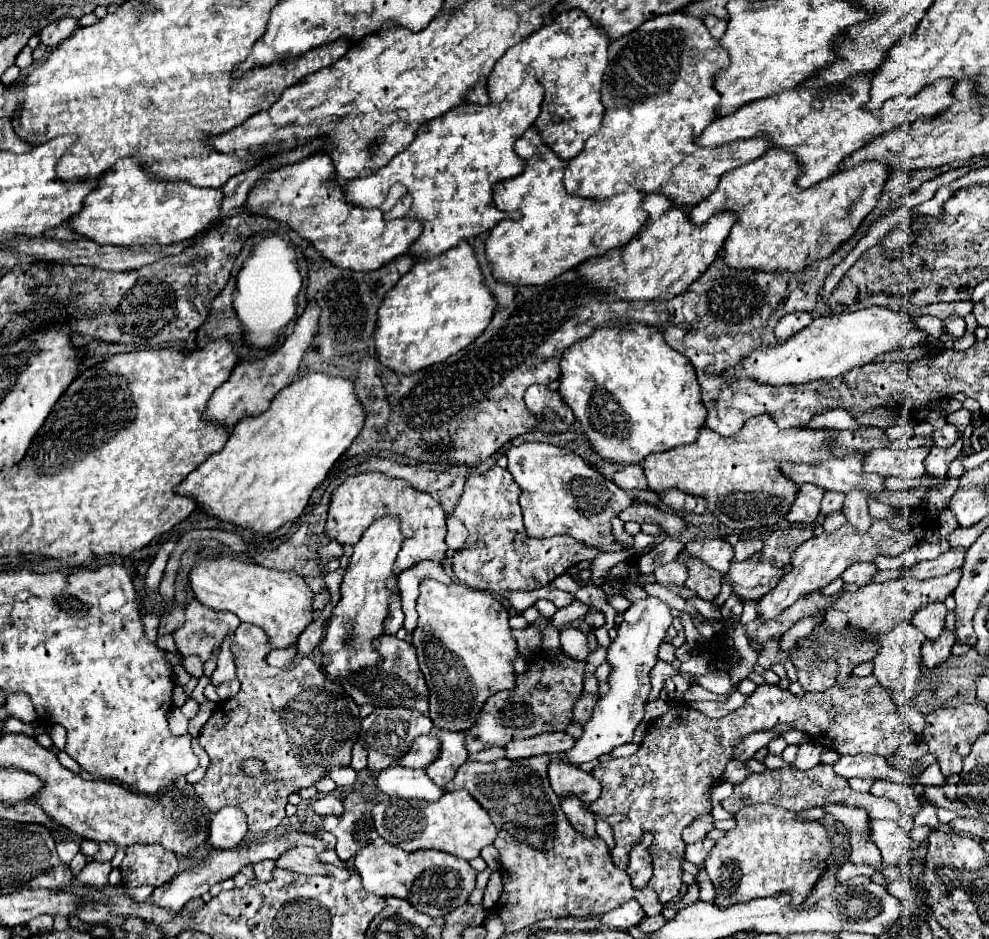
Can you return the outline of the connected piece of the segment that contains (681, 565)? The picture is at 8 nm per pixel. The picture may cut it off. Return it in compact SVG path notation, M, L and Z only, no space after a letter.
M675 558L659 568L655 568L655 578L657 582L661 584L667 584L667 582L675 582L675 584L683 584L687 580L687 566L681 558Z

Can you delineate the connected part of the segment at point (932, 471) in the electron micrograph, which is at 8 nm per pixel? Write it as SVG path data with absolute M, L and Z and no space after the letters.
M959 436L957 442L949 448L937 448L937 446L931 448L931 452L927 456L927 462L925 462L927 474L937 476L937 478L945 478L951 460L961 454L961 448L963 448L963 436Z

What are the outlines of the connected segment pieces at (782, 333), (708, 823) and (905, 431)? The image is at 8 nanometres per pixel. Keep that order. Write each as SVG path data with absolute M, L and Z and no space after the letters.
M791 312L791 314L785 314L785 316L781 316L781 320L777 322L773 334L775 334L777 340L783 340L783 338L787 338L789 334L799 332L799 328L803 330L811 320L813 320L813 316L811 316L809 312Z
M711 814L703 816L703 818L697 818L685 832L683 832L683 842L685 844L693 844L693 842L699 842L707 836L707 832L713 830L713 818Z
M889 426L885 428L885 434L893 440L893 438L911 438L913 436L913 428L911 426Z

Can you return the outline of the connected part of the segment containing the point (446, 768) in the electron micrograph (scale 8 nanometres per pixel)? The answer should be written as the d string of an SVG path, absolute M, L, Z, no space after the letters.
M435 730L437 740L441 744L441 752L437 756L435 762L431 762L425 770L429 774L429 778L445 788L445 784L455 776L455 770L467 760L467 750L463 746L463 732L451 732L451 730Z

